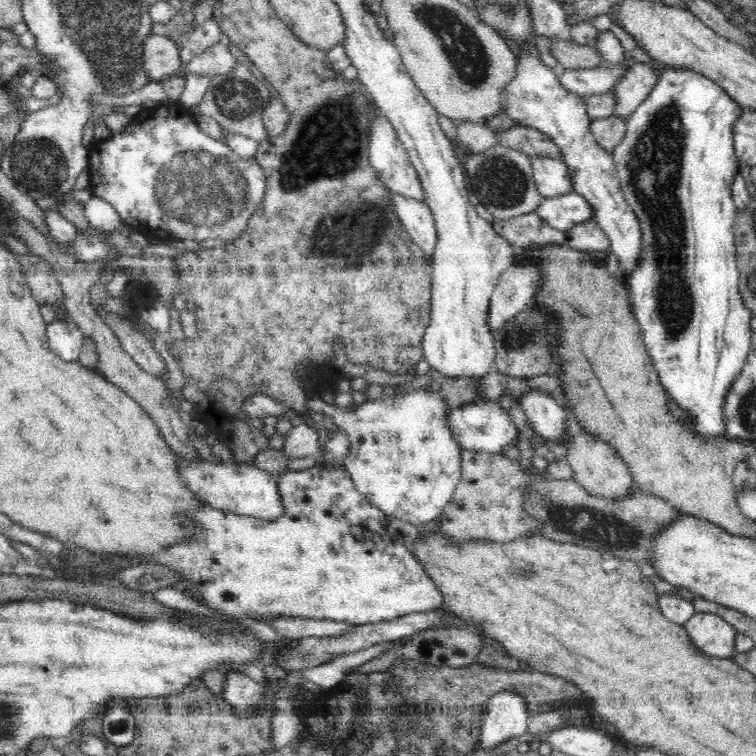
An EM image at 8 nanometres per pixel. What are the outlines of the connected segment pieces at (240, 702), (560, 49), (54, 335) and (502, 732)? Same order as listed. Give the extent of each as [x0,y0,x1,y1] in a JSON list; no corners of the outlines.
[[220,671,265,706],[550,36,601,69],[46,318,85,363],[479,690,529,753]]

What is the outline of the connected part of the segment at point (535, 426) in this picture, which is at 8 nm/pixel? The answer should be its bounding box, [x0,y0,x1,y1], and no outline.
[519,389,568,444]

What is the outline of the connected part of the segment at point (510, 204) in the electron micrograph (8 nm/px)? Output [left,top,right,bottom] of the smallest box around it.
[464,146,543,220]

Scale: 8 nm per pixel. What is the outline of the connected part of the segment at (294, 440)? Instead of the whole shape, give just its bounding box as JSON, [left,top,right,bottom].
[283,423,323,458]

